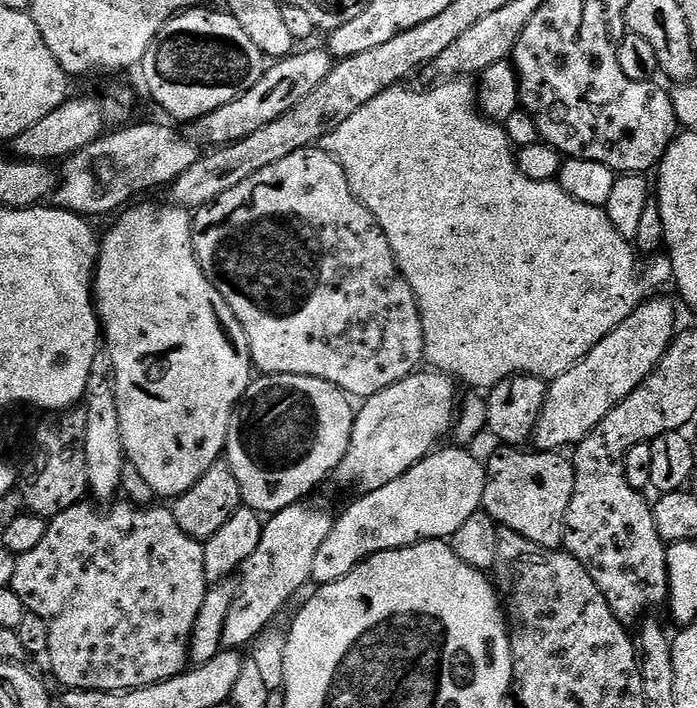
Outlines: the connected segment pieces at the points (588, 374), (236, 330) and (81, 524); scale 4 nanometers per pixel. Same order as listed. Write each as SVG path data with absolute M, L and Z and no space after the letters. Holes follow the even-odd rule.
M645 299L626 322L606 334L606 338L595 344L577 364L549 383L534 437L539 451L564 450L567 444L575 446L585 440L594 426L598 426L618 402L627 398L656 369L677 331L676 308L668 300L652 299Z
M165 202L161 208L151 208L148 204L140 203L125 207L115 217L116 225L99 241L94 269L94 303L102 325L102 344L105 349L108 347L106 355L112 361L112 378L116 381L118 402L118 426L122 430L122 446L127 463L138 466L142 478L146 478L150 490L154 490L157 497L175 498L190 490L190 486L194 486L194 482L198 482L198 478L202 478L202 474L206 474L206 470L210 470L225 455L232 412L252 383L254 369L246 334L238 318L234 318L234 310L226 306L222 294L218 294L216 285L204 277L198 266L192 249L192 216L171 202Z
M81 502L70 506L70 510L62 510L62 514L48 520L48 529L42 542L38 542L38 546L34 546L34 550L16 558L18 570L14 570L14 578L10 587L14 590L14 594L18 594L18 598L22 598L28 611L38 614L38 618L42 618L48 623L50 634L53 641L56 642L48 647L46 656L47 659L52 659L60 667L56 676L65 684L63 686L65 689L78 692L132 692L136 688L161 684L164 680L180 675L190 664L189 644L192 640L192 632L198 619L198 612L202 609L203 600L210 587L210 582L206 578L203 543L190 538L190 534L186 534L186 530L182 530L182 526L178 526L178 522L174 522L171 507L144 507L131 502L113 503L111 506L101 506L96 502L88 503ZM79 632L80 644L72 644Z

